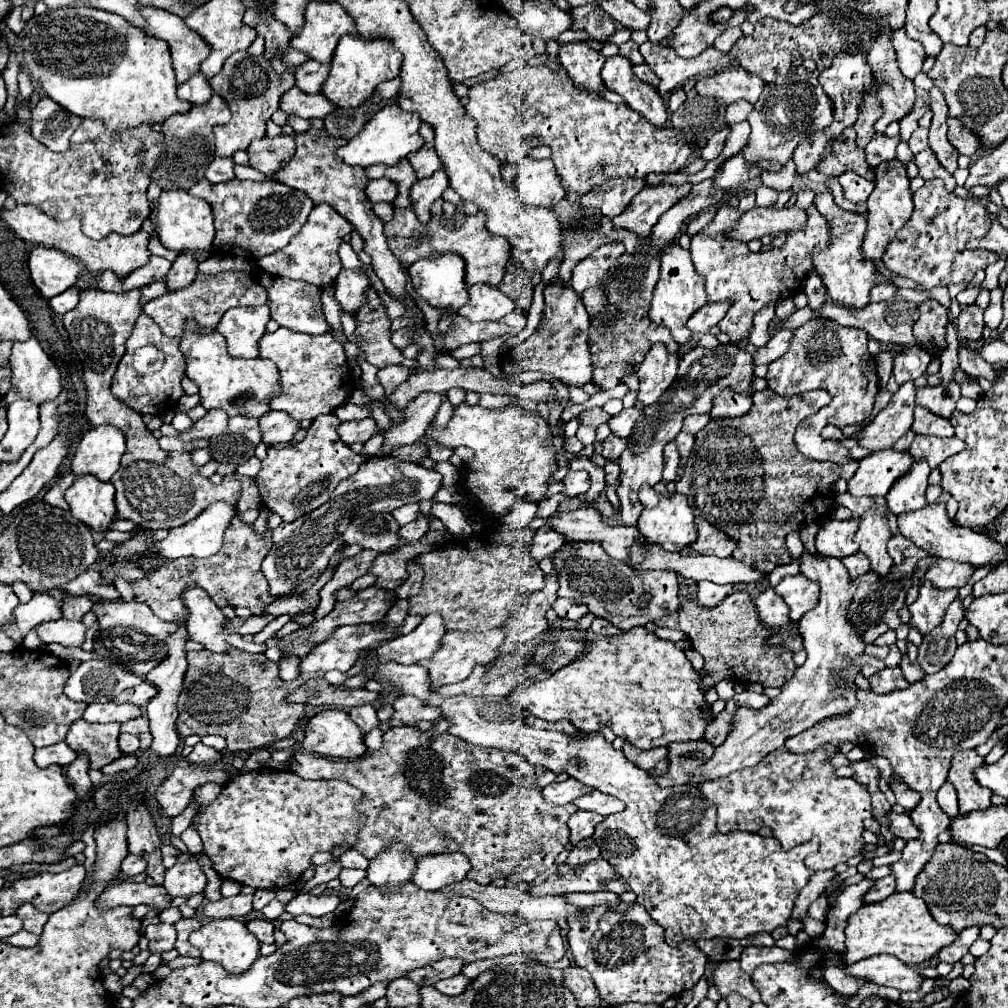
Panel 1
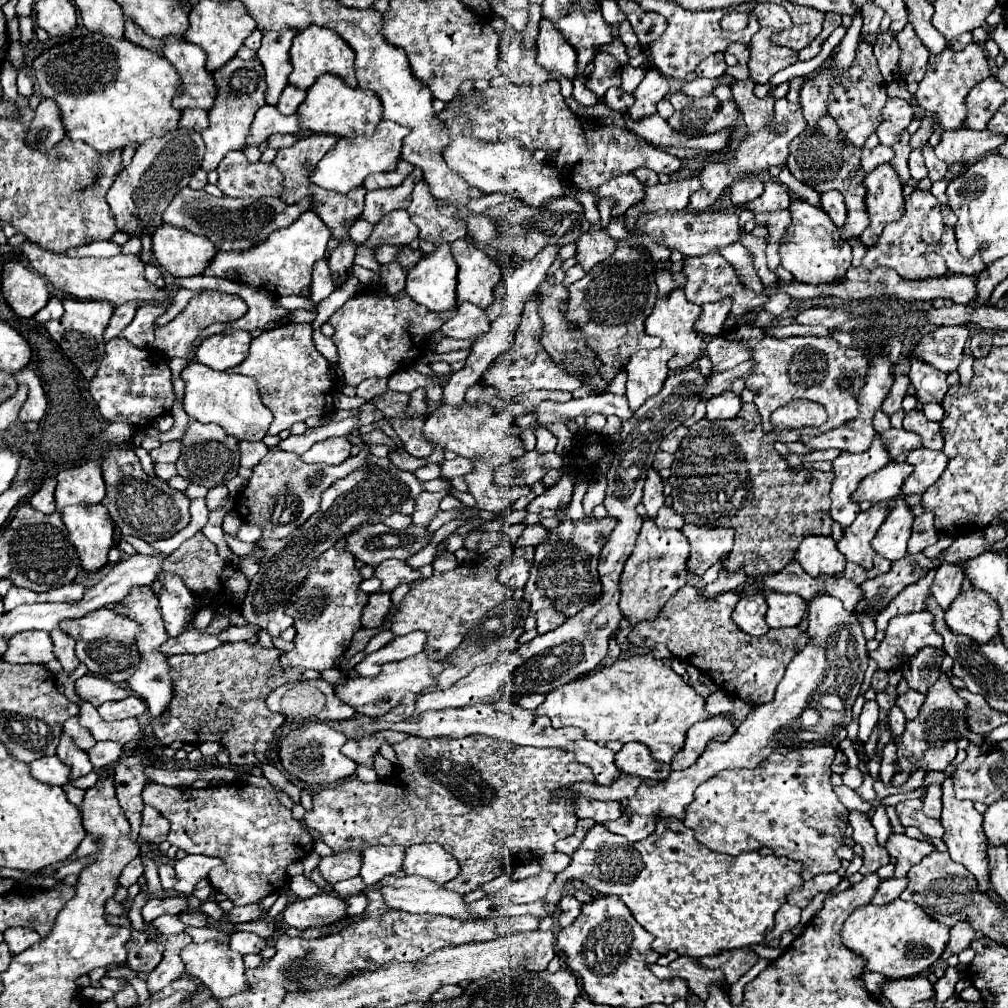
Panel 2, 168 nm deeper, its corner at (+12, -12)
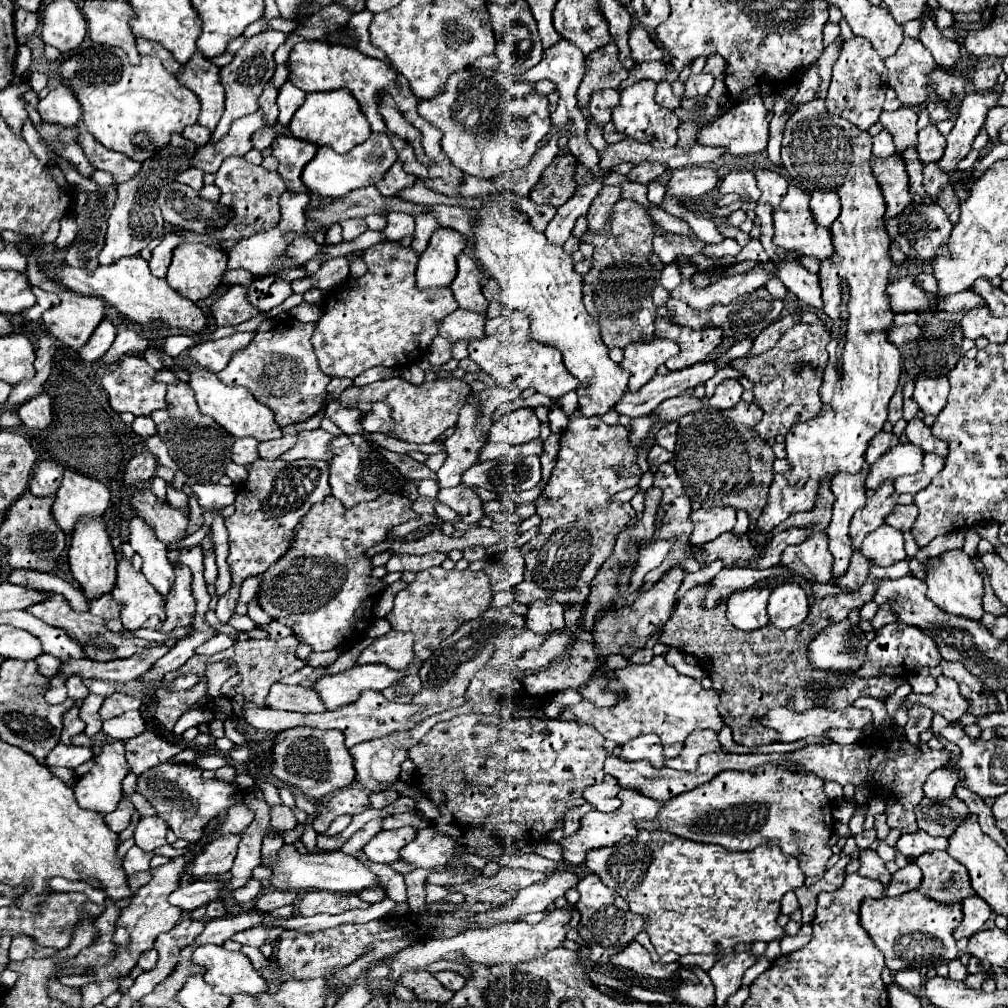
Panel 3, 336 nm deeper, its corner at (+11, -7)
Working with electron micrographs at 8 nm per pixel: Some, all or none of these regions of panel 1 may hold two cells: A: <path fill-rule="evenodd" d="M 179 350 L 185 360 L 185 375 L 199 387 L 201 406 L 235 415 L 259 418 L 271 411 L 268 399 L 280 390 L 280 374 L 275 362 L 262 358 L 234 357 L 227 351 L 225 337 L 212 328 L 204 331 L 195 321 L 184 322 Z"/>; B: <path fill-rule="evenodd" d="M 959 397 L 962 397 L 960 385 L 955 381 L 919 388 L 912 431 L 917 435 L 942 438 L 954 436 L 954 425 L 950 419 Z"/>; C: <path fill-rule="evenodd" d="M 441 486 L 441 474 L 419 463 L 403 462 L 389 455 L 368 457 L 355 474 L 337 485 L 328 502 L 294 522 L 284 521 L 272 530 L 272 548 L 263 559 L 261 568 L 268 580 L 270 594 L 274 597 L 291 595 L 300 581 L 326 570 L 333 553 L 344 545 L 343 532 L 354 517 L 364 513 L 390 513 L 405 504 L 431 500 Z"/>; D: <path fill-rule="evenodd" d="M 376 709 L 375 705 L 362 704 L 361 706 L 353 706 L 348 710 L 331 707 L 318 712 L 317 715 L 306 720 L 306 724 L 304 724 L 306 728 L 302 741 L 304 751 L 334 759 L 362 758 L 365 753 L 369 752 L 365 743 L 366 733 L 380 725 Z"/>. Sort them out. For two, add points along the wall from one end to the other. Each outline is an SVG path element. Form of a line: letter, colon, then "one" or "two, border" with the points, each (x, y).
A: one
B: two, border (916, 405), (922, 405), (932, 413), (937, 413), (949, 419)
C: one
D: two, border (347, 710), (350, 719), (365, 733)

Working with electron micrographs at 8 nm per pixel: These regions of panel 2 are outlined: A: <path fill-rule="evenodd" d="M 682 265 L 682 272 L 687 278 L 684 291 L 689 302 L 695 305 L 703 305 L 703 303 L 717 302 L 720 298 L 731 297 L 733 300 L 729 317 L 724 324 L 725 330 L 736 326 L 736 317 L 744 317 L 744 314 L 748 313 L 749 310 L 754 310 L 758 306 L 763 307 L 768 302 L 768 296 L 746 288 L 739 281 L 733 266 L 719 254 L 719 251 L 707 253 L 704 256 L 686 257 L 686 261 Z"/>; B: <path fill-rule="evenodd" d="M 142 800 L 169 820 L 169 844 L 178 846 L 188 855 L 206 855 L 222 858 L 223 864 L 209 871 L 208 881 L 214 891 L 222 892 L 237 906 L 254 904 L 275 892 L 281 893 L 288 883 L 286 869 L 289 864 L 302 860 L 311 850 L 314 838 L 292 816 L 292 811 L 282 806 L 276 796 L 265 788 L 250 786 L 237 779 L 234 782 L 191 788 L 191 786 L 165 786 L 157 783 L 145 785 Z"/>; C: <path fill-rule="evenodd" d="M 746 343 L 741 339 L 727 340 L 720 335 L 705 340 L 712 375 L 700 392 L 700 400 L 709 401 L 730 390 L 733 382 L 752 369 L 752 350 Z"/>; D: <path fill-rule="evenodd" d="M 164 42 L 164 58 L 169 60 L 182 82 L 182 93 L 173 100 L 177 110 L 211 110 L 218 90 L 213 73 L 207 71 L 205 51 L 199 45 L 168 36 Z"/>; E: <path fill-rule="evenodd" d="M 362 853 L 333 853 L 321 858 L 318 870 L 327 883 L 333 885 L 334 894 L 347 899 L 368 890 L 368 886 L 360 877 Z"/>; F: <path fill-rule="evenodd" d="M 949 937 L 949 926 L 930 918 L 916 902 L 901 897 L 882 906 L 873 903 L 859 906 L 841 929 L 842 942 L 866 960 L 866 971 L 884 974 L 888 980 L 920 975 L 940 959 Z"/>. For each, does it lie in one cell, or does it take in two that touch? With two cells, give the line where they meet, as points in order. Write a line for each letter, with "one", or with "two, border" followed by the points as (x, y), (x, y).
A: one
B: one
C: two, border (751, 359), (742, 361), (730, 369), (712, 374)
D: one
E: two, border (359, 875), (340, 879), (331, 884)
F: one

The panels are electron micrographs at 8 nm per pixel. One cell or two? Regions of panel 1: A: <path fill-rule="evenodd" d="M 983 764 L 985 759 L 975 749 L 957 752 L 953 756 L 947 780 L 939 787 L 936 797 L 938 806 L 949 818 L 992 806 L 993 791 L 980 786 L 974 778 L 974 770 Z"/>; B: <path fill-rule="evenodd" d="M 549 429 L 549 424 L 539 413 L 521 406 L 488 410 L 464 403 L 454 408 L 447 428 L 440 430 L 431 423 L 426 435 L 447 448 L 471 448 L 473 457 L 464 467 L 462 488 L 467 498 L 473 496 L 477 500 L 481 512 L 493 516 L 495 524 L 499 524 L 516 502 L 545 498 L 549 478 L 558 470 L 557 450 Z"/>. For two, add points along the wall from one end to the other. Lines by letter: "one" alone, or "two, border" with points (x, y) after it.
A: two, border (946, 781), (954, 788), (957, 794), (959, 812)
B: one

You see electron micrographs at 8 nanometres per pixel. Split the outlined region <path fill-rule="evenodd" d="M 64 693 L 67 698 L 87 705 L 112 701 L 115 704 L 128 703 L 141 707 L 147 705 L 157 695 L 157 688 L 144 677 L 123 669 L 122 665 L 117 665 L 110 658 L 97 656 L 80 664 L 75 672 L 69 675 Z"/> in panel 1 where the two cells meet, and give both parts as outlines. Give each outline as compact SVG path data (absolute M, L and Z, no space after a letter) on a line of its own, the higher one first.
M94 657L80 664L65 682L67 698L84 704L106 703L132 686L138 686L144 677L133 674L110 658Z
M147 679L142 680L138 686L132 686L123 692L120 692L112 702L115 704L134 704L135 706L145 706L154 696L157 695L157 688L153 684L148 683Z

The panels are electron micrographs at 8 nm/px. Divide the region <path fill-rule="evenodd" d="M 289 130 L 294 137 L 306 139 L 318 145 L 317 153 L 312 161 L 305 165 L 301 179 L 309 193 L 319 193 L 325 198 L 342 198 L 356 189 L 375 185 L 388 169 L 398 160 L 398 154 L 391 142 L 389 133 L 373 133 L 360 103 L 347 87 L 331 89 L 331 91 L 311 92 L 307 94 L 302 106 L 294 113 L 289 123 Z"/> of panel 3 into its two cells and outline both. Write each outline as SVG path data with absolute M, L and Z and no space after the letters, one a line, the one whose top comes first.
M347 87L308 93L302 106L290 120L289 130L298 139L306 139L318 146L329 145L339 154L347 153L356 145L364 143L372 134L360 103Z
M373 133L360 145L356 145L347 153L339 154L329 145L318 146L312 161L305 165L301 179L309 193L319 193L325 198L342 198L356 189L375 185L388 169L398 160L398 154L391 142L389 133Z

